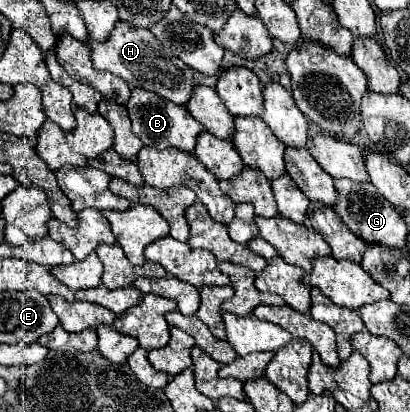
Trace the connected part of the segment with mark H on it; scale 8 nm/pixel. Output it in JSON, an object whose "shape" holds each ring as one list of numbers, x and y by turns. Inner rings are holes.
{"shape":[[117,22,115,30,105,42,87,40,93,52,93,64,99,70,107,70,119,78,123,78,133,88,143,88,149,92,155,92,171,102,187,104,193,88,195,88,195,70,191,70,183,60,175,58,171,50,167,50,147,28,135,28,125,22]]}

